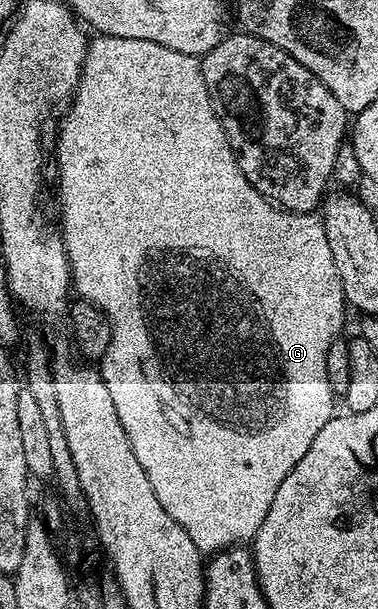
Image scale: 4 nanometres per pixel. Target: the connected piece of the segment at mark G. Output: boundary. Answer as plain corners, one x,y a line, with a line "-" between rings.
110,37
96,38
93,43
93,63
95,59
95,75
85,73
79,79
79,87
75,91
75,97
71,100
62,116
63,124
59,127
59,203
63,206
63,227
61,223
61,234
63,237
63,248
67,250
67,260
71,266
71,286
78,298
97,305
107,314
107,320
111,326
111,344
105,349
101,360
101,374
109,394
113,397
113,405
117,408
117,417
121,417
121,425
129,437
129,445
133,445
133,453
137,453
137,461
141,461
141,469
145,469
145,477
149,477
149,485
153,485
153,493
157,493
157,501
161,501
161,509
189,533
193,545
204,556
210,557
228,547
247,545
254,540
257,529
261,529
261,521
269,513
269,505
273,505
273,497
277,497
277,489
281,481
293,473
293,465
309,453
309,445
313,445
313,437
325,429
325,425
336,414
335,403
337,396
331,392
329,377
325,373
325,353
329,353
329,345
333,345
335,339
340,338
343,327
343,307
345,300
341,281
337,277
337,269
331,266
331,254
329,253
329,237
325,233
325,225
318,214
308,213
302,215
296,211
284,211
278,205
272,205
263,196
249,185
249,181
241,173
239,162
235,160
235,150
227,139
225,129
217,117
217,113
211,104
209,89
203,80
203,68
200,60
193,55
177,53
177,49
165,49
165,45
157,45
157,41
141,41
140,39
113,39

